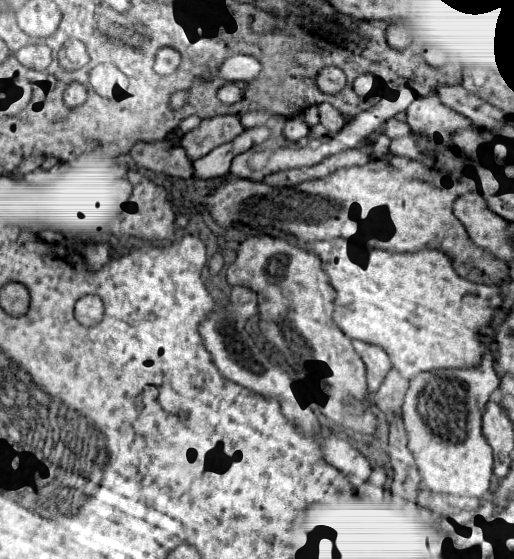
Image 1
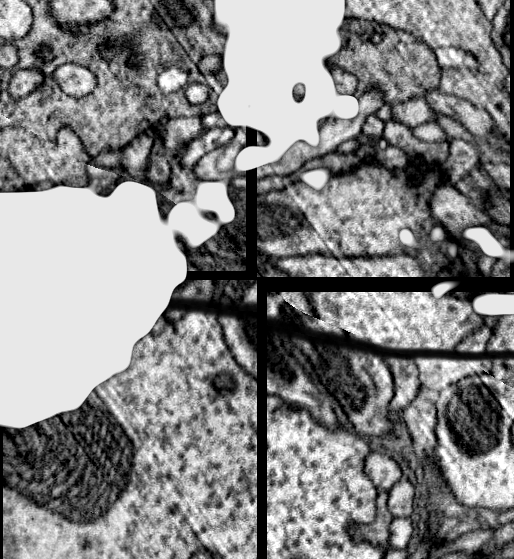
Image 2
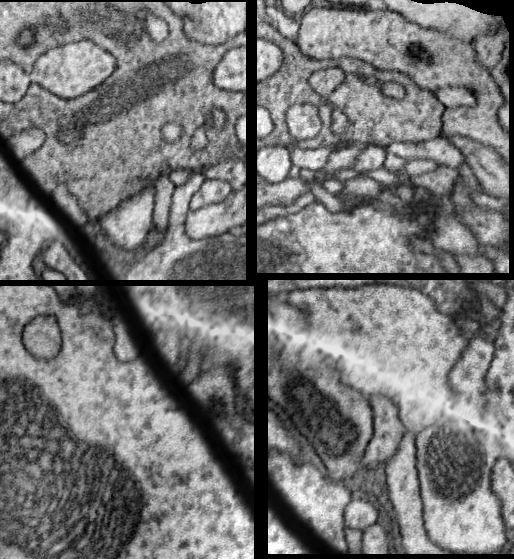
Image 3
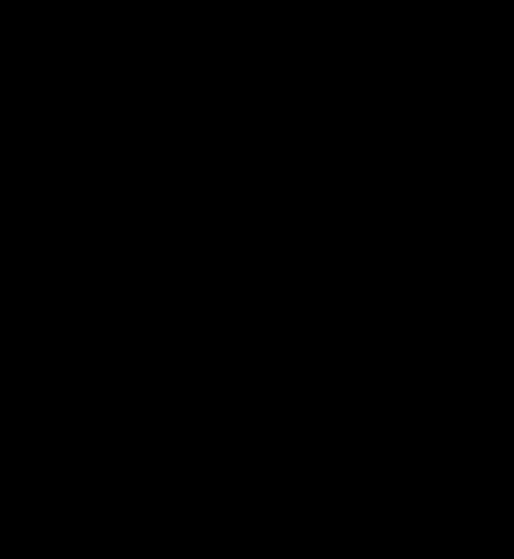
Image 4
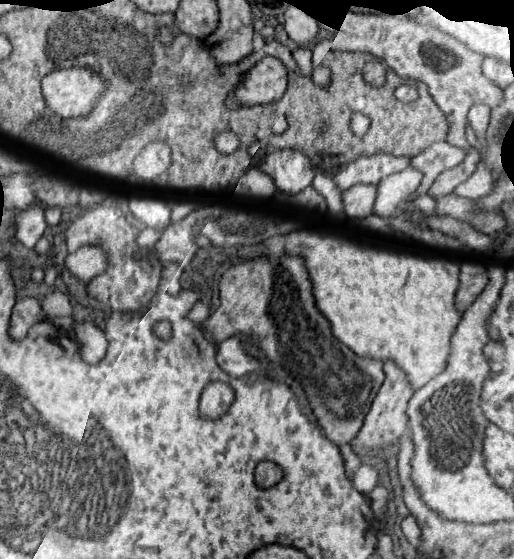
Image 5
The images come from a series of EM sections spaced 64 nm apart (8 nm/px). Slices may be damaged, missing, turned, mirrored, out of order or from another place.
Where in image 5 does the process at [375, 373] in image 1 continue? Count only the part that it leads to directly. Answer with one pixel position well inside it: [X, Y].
[386, 422]

